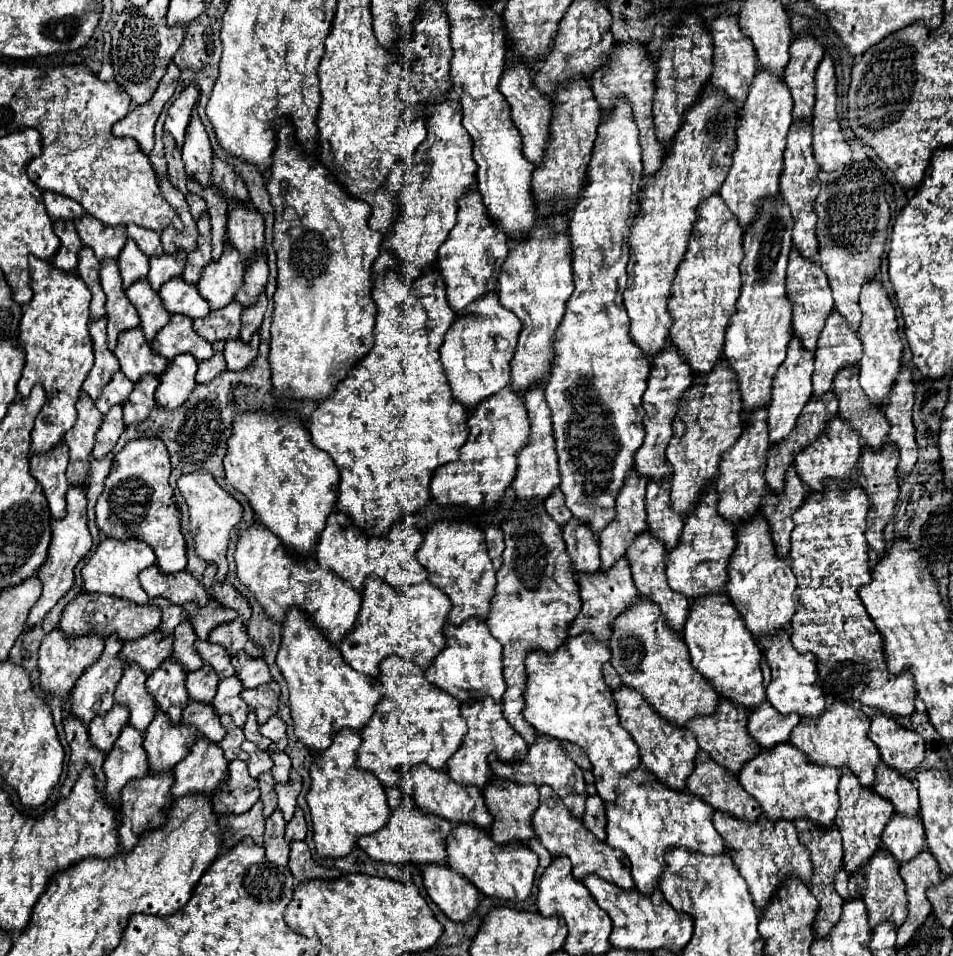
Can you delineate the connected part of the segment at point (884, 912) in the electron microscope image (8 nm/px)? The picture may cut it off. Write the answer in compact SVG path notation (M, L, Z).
M886 848L876 850L876 856L872 856L870 862L860 866L860 870L856 870L856 872L846 872L844 868L840 868L836 874L836 892L844 900L850 900L850 898L864 900L870 926L876 926L882 920L892 920L896 926L900 926L908 914L906 886L898 874L898 864L894 860L894 856Z

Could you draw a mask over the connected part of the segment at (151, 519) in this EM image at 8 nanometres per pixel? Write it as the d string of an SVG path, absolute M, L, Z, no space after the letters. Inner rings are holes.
M160 438L130 440L114 458L114 466L104 482L104 492L96 502L96 524L106 536L136 538L150 544L156 554L158 568L174 574L186 568L186 540L180 530L180 510L168 484L170 460Z

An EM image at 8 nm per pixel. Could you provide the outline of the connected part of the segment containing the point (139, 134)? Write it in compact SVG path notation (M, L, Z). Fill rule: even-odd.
M172 62L164 74L164 78L160 80L154 96L146 102L146 104L140 104L140 106L134 106L130 110L130 114L126 114L120 122L116 122L112 126L112 132L116 136L130 136L134 138L142 152L148 154L154 146L154 124L164 108L164 104L170 100L170 96L174 94L174 82L178 82L178 76L180 76L180 70L178 66Z

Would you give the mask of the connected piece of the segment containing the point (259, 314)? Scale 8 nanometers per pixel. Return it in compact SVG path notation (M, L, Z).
M262 292L258 296L258 302L254 306L244 308L244 312L242 312L242 328L240 328L240 338L242 340L250 340L252 334L260 328L264 312L266 312L266 294Z

